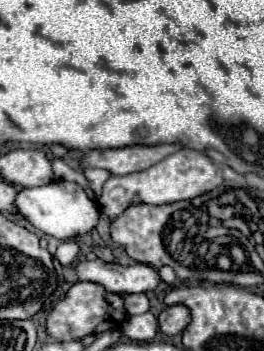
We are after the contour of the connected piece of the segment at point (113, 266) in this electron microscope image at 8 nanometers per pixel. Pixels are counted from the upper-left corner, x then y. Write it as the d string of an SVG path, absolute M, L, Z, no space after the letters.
M101 259L73 263L77 277L81 281L93 281L103 285L113 293L147 293L159 285L159 275L153 267L137 263L133 267L123 267L117 263L107 263Z

